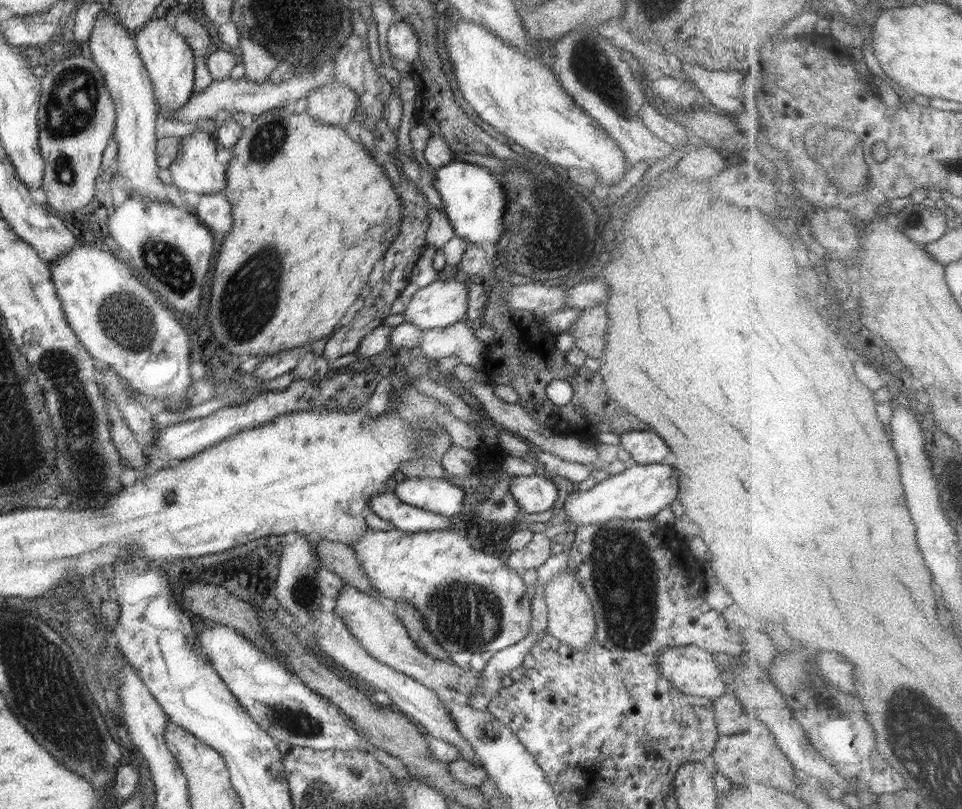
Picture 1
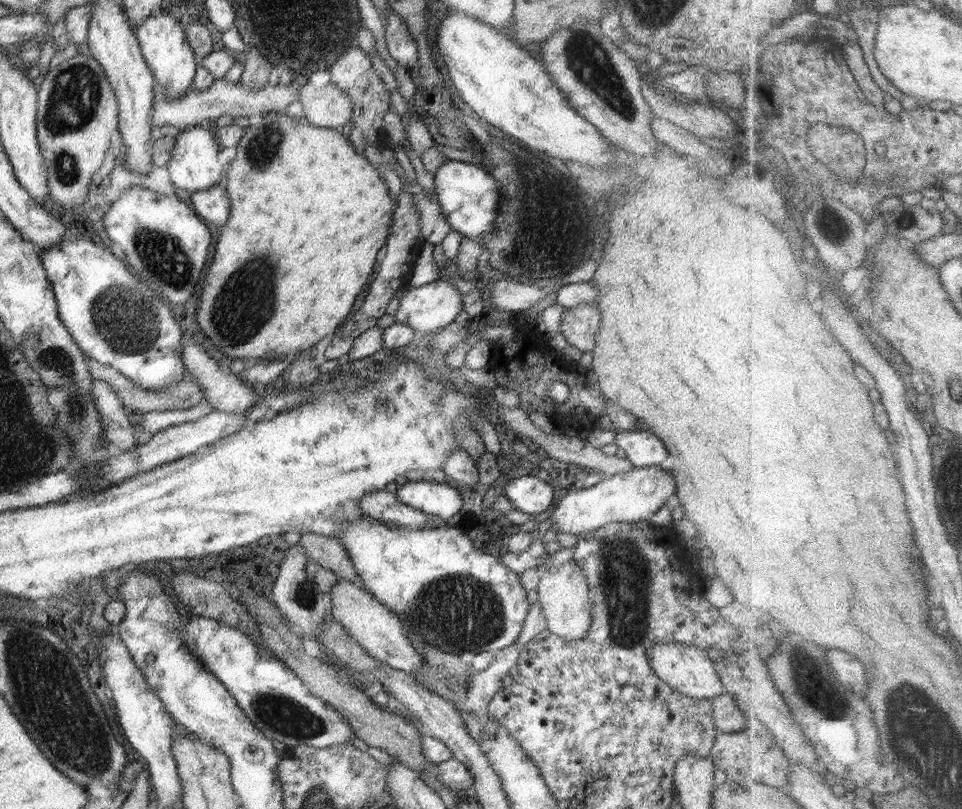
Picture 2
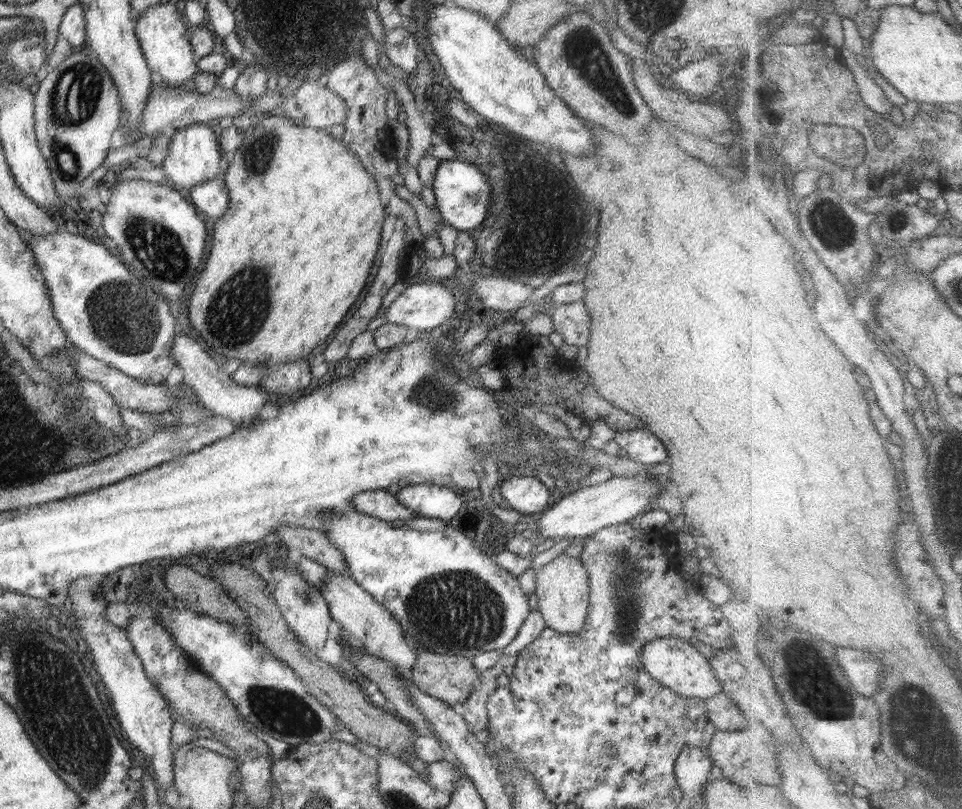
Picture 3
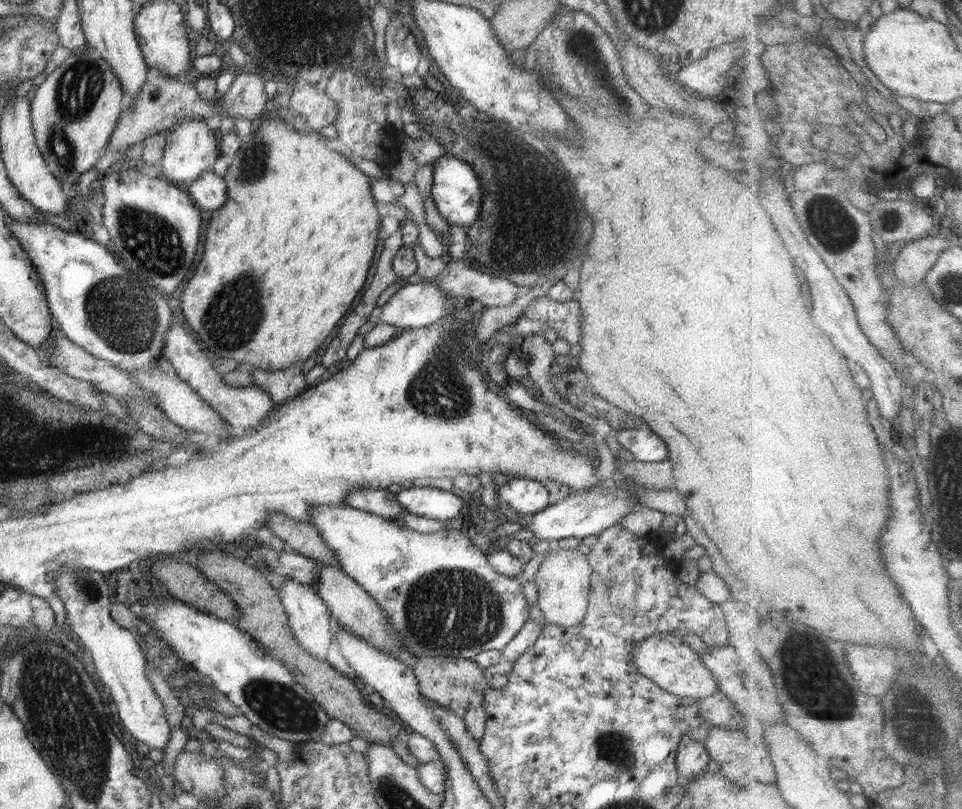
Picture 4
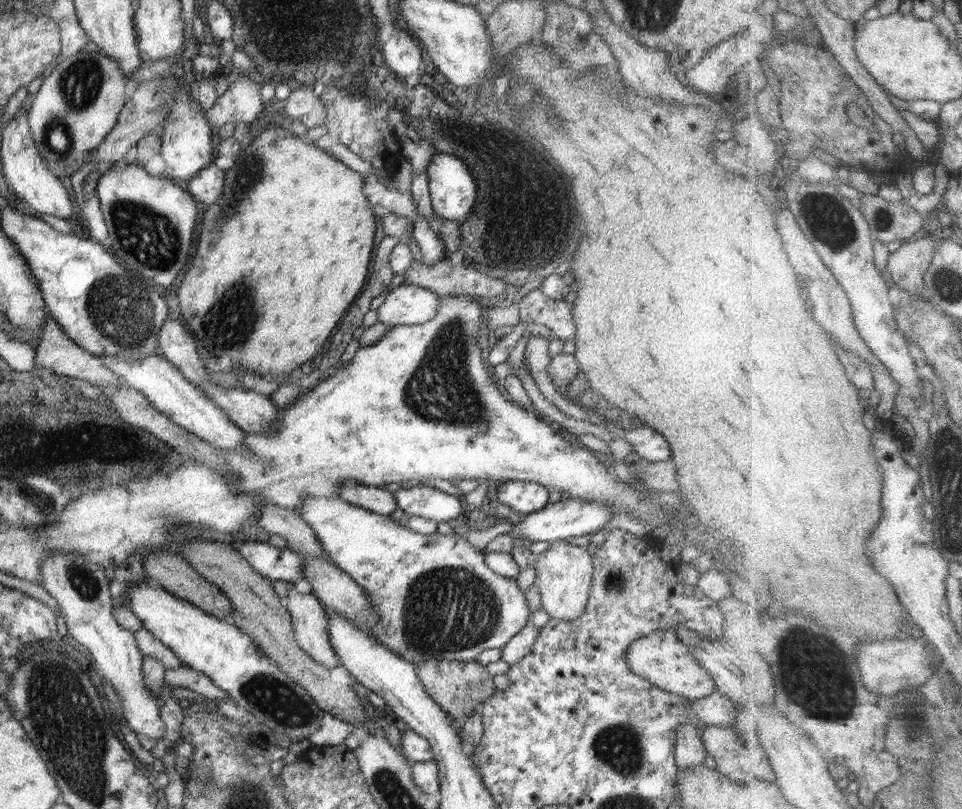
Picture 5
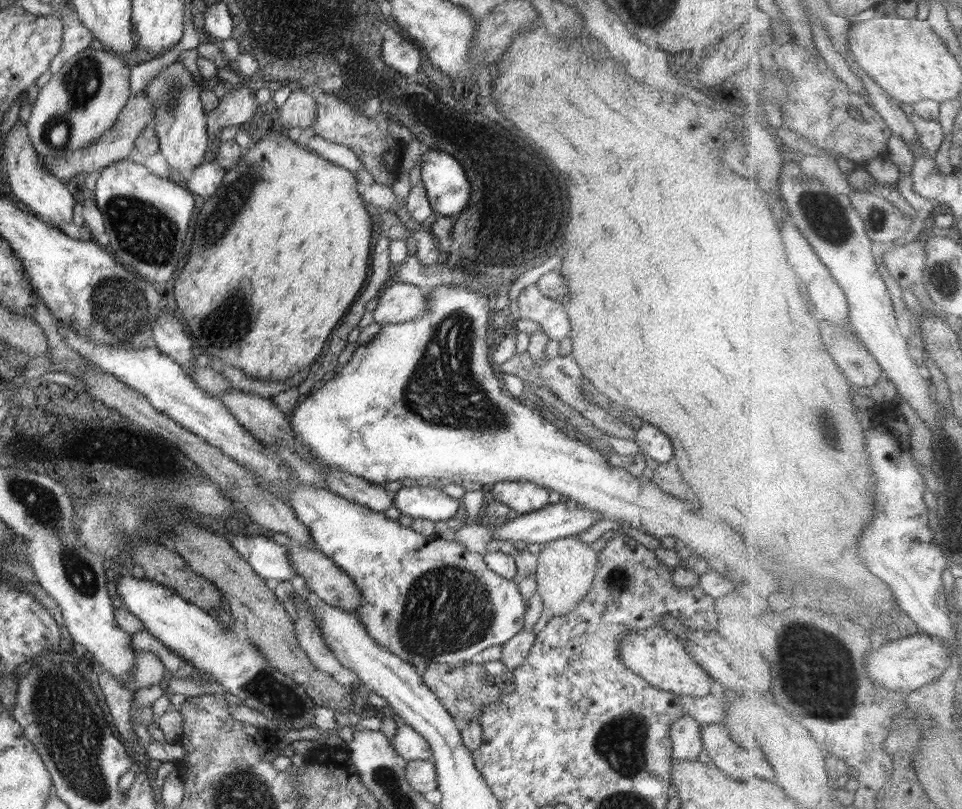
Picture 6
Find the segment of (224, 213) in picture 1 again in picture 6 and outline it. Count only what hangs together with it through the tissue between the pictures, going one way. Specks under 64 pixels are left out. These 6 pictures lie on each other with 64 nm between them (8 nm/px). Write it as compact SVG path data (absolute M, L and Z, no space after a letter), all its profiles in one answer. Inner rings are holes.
M208 159L190 170L187 175L189 192L200 200L200 196L214 196L222 184L226 169L218 165L216 160Z

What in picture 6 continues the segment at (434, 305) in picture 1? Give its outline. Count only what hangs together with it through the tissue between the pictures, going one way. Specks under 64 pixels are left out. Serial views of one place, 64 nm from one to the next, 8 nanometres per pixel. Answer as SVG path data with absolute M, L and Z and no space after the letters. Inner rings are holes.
M395 282L378 294L376 309L372 311L374 323L403 323L418 320L427 309L428 289L414 284Z

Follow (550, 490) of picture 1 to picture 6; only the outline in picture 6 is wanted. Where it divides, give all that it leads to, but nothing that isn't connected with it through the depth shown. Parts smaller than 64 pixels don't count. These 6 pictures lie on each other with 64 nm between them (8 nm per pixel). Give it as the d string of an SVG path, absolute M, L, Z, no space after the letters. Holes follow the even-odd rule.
M498 482L487 490L490 499L506 504L522 515L546 506L551 493L547 488L531 482Z

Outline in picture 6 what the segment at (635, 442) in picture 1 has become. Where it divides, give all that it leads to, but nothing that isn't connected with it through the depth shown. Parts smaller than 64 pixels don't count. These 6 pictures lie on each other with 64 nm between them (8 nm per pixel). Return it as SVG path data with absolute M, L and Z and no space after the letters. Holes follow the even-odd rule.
M644 422L639 430L635 430L635 441L641 454L648 454L658 463L668 463L675 456L673 442L653 424Z

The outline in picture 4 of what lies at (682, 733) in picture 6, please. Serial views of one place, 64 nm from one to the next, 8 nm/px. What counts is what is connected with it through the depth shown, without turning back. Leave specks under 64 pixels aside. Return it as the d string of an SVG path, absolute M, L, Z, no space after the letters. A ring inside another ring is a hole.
M682 736L675 756L678 772L681 774L680 782L686 786L700 773L708 770L711 760L705 746L690 736Z

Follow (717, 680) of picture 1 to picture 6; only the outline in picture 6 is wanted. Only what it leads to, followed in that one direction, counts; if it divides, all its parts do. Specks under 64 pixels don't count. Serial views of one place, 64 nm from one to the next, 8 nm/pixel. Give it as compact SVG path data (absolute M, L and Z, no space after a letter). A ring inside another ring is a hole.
M661 624L652 625L643 631L632 631L621 638L619 646L621 662L633 674L643 678L650 686L680 696L702 697L716 691L710 674L706 673L685 649L682 638Z

